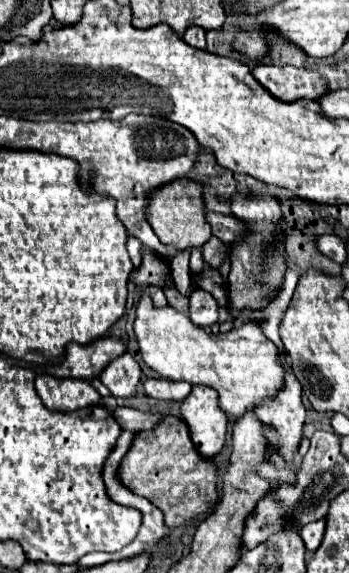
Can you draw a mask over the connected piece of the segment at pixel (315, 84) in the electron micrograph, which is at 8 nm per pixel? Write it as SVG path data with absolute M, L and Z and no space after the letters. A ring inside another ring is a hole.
M263 64L253 70L253 76L271 96L281 102L297 102L303 98L319 100L329 94L327 80L321 74L305 68Z

